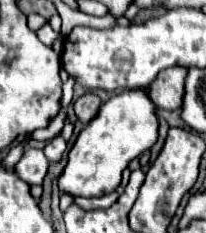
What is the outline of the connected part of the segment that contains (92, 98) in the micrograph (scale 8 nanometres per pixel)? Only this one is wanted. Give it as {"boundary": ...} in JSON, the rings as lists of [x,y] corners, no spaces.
{"boundary":[[[88,93],[74,103],[74,113],[76,113],[78,121],[82,121],[82,123],[88,123],[90,119],[94,119],[98,109],[100,109],[100,99],[94,93]]]}

